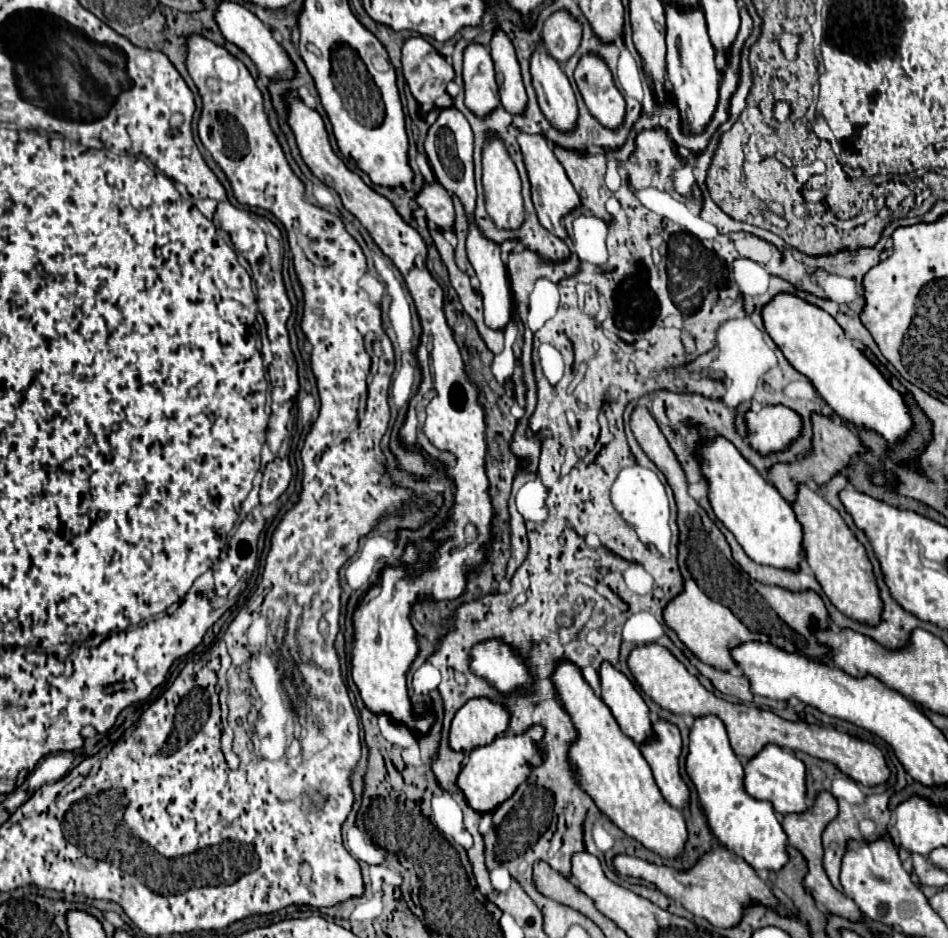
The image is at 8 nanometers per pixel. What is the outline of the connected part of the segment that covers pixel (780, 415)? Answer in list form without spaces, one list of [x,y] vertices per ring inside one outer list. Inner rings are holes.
[[[765,404],[745,412],[749,446],[761,456],[785,452],[801,436],[801,416],[783,404]]]

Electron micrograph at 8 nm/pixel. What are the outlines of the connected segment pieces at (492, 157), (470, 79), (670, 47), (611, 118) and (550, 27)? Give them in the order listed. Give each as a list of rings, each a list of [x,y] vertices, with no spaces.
[[[491,138],[483,150],[483,188],[485,188],[485,204],[493,224],[499,230],[517,230],[525,222],[525,208],[521,196],[521,180],[517,168],[507,154],[503,142],[499,138]]]
[[[471,44],[465,50],[463,62],[463,80],[465,80],[465,106],[479,118],[489,116],[499,102],[499,88],[495,82],[493,60],[487,48]]]
[[[667,4],[665,14],[667,14],[667,78],[673,86],[673,96],[675,96],[675,106],[679,108],[681,128],[685,134],[689,132],[703,134],[715,114],[717,100],[719,100],[719,72],[715,64],[715,48],[711,46],[711,40],[707,36],[707,26],[705,26],[701,8],[675,8]]]
[[[593,54],[583,56],[575,70],[575,82],[591,116],[601,126],[617,130],[625,122],[625,100],[601,58]]]
[[[555,12],[545,20],[543,42],[549,56],[565,66],[581,44],[581,24],[567,12]]]

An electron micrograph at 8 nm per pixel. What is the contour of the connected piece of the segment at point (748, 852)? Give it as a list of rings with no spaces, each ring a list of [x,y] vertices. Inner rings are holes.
[[[717,716],[697,718],[689,734],[687,774],[693,780],[699,800],[705,808],[709,826],[717,840],[751,864],[757,872],[779,870],[787,864],[787,834],[777,820],[771,802],[749,796],[743,788],[743,764],[735,756],[725,724]]]

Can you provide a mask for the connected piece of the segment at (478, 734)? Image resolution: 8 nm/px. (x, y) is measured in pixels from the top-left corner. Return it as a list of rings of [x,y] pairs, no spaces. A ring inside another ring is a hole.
[[[471,698],[453,718],[449,734],[451,748],[469,754],[477,746],[493,742],[497,734],[503,734],[509,720],[511,714],[501,702],[493,702],[489,698]]]

